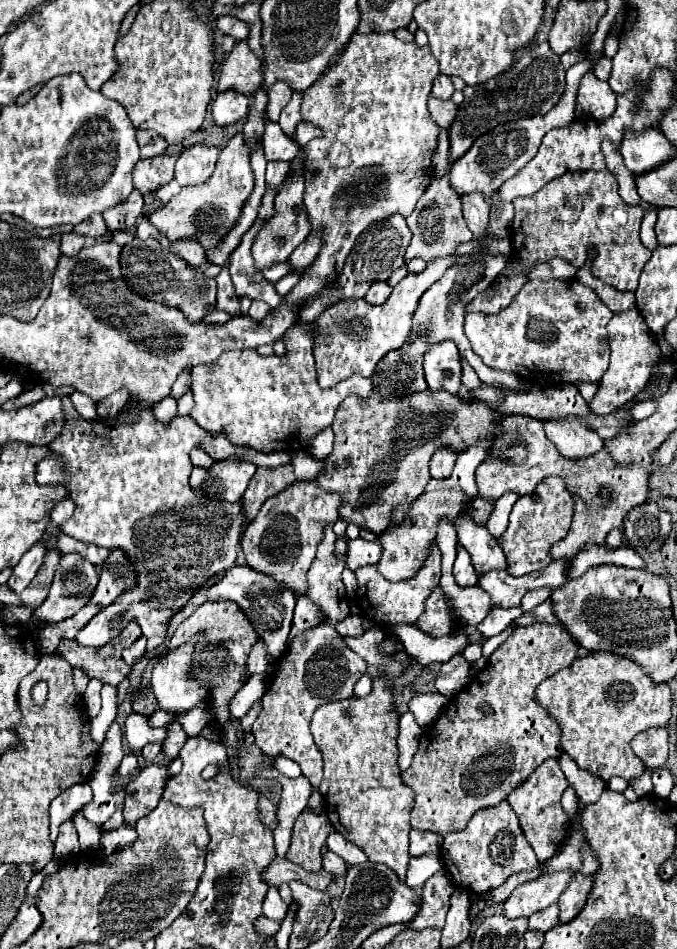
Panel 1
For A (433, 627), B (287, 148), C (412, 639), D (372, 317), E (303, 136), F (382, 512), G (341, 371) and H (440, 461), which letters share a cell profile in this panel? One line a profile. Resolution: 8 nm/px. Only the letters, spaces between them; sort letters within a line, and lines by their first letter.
A
B
C
D G
E
F
H

